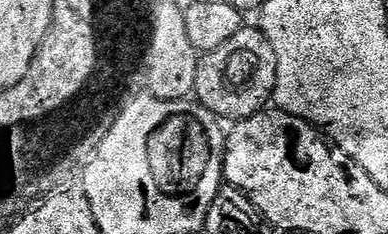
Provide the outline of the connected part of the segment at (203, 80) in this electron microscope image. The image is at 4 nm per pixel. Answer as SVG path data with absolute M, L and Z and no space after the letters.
M242 27L226 44L204 55L198 67L197 79L196 99L222 119L240 120L252 114L265 114L273 102L277 87L278 61L275 50L258 27Z

